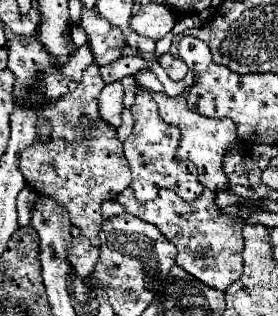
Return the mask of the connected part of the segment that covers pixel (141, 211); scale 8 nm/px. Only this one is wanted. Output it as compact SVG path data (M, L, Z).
M125 189L123 193L117 195L117 201L127 209L127 213L137 215L139 219L147 221L147 223L155 223L163 235L167 239L171 239L171 243L177 247L177 265L183 267L187 273L191 273L193 277L197 277L199 281L203 281L209 287L221 289L225 291L233 281L239 279L241 269L243 269L243 227L245 223L239 223L239 231L237 227L233 227L227 221L229 215L221 213L221 209L217 205L205 205L205 203L213 203L213 191L203 191L203 195L195 201L183 201L179 195L175 195L169 189L159 191L159 197L155 201L149 203L139 203L131 189Z

